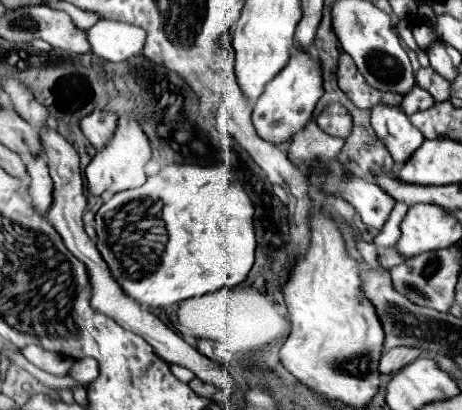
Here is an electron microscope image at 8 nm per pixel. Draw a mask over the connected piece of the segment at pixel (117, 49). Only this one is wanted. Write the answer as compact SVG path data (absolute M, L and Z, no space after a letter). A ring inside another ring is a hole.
M101 20L91 26L87 32L87 42L93 54L99 54L103 60L121 62L137 54L143 48L145 32L137 26L125 22Z

